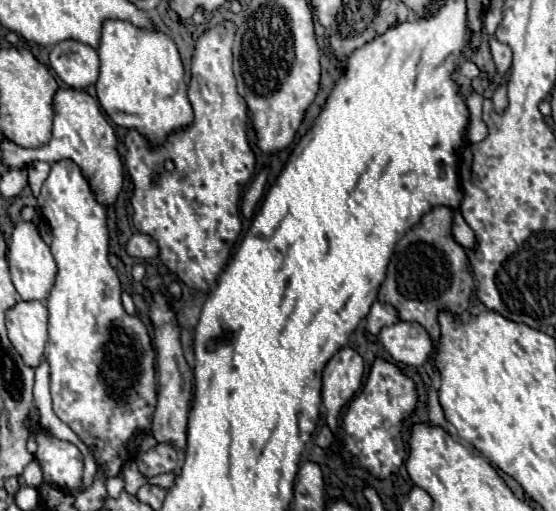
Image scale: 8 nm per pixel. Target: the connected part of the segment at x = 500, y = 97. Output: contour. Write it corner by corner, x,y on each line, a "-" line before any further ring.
502,84
496,92
494,92
494,96
492,96
492,102
494,102
494,108
496,108
496,112
498,114
502,114
504,110
506,110
506,106
508,106
508,96
506,96
506,84

